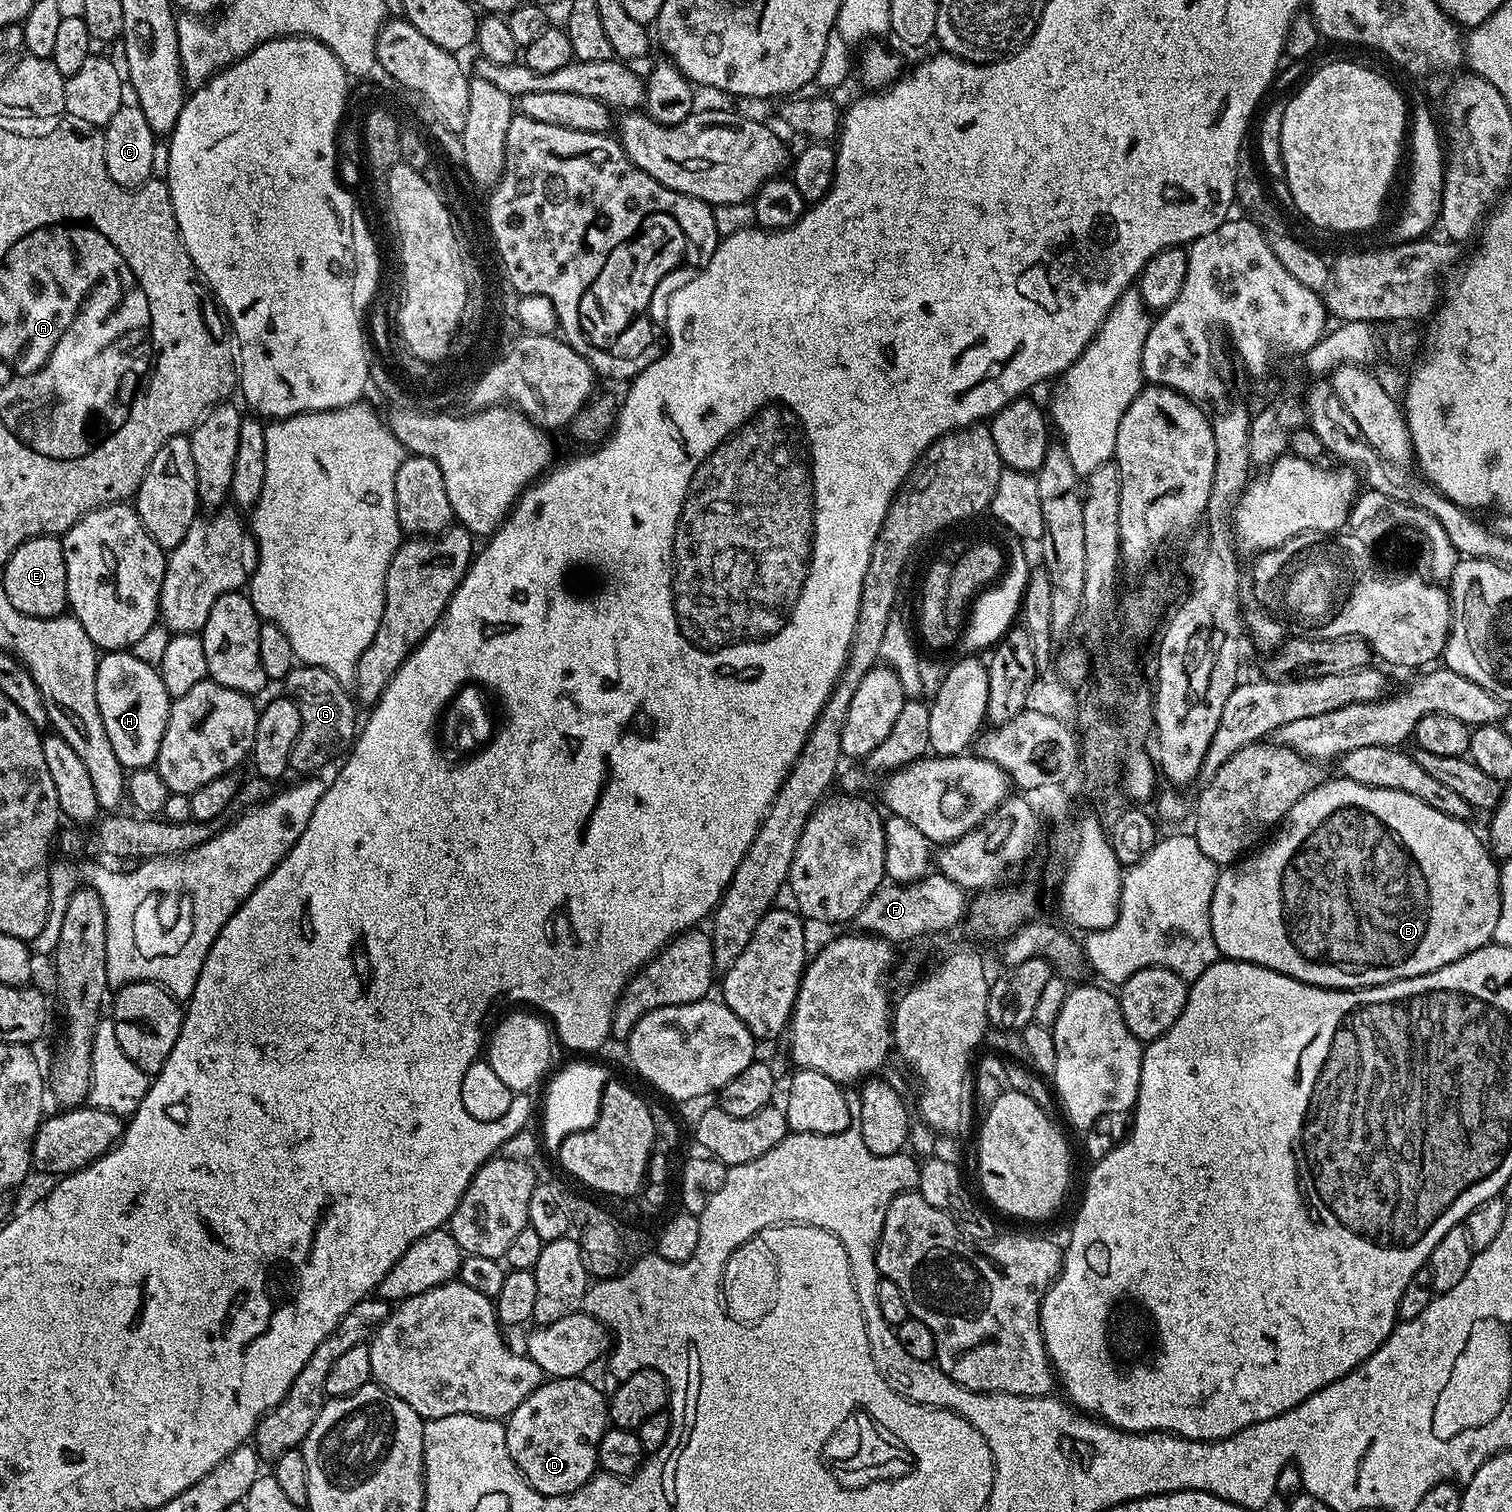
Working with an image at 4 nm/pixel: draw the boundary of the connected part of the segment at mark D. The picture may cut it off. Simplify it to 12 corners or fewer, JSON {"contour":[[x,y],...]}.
{"contour":[[545,1379],[506,1417],[524,1481],[568,1496],[598,1472],[608,1400]]}

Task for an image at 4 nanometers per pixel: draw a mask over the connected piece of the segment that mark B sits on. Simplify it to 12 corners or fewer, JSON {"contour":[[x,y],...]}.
{"contour":[[1325,779],[1219,869],[1221,957],[1318,988],[1493,943],[1500,870]]}

